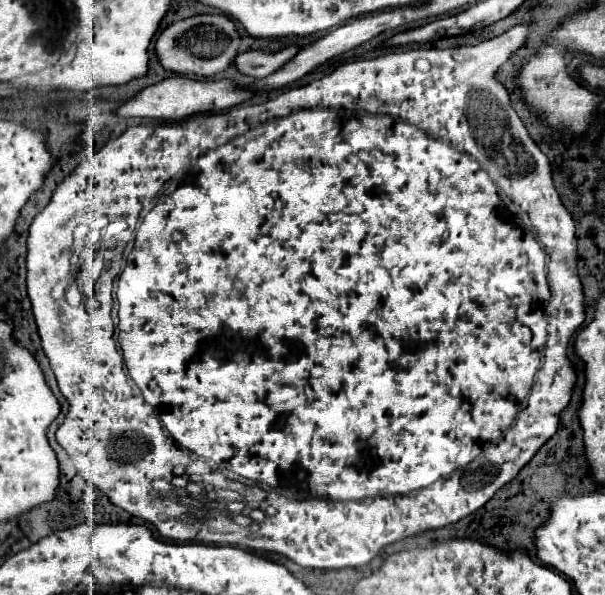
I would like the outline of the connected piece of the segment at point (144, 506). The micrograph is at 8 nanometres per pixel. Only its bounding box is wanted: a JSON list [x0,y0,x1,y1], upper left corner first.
[26,23,585,569]

